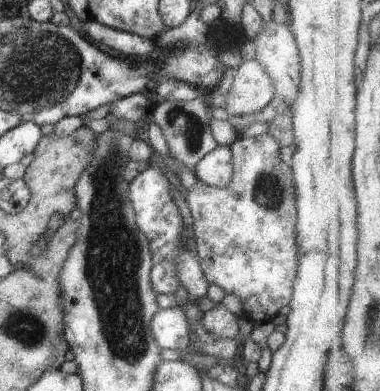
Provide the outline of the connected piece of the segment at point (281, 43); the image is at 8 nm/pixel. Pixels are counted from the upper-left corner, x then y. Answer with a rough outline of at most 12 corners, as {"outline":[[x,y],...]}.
{"outline":[[264,21],[256,59],[291,113],[301,58],[288,23]]}

